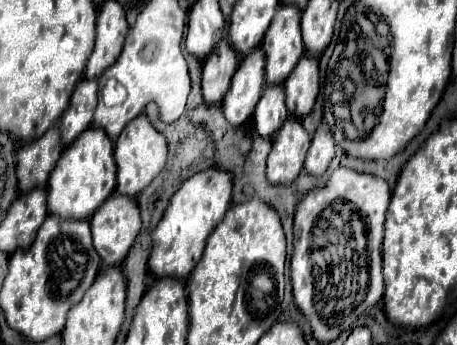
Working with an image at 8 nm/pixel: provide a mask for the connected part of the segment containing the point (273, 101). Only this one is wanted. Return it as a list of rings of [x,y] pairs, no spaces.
[[[267,86],[261,94],[261,100],[253,112],[253,126],[255,130],[271,138],[275,130],[281,128],[281,122],[287,118],[287,108],[285,108],[285,92],[283,86]]]

